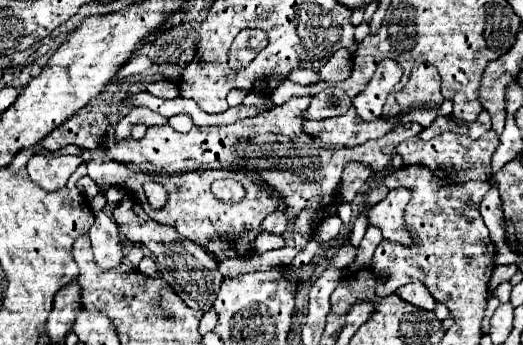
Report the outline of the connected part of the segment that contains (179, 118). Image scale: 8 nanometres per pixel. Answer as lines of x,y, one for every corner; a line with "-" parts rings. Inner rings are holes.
178,114
172,116
172,118
168,118
168,124
170,124
172,128
180,130
180,132
188,132
188,130
192,128
192,120
190,120
190,117
186,116
186,114

